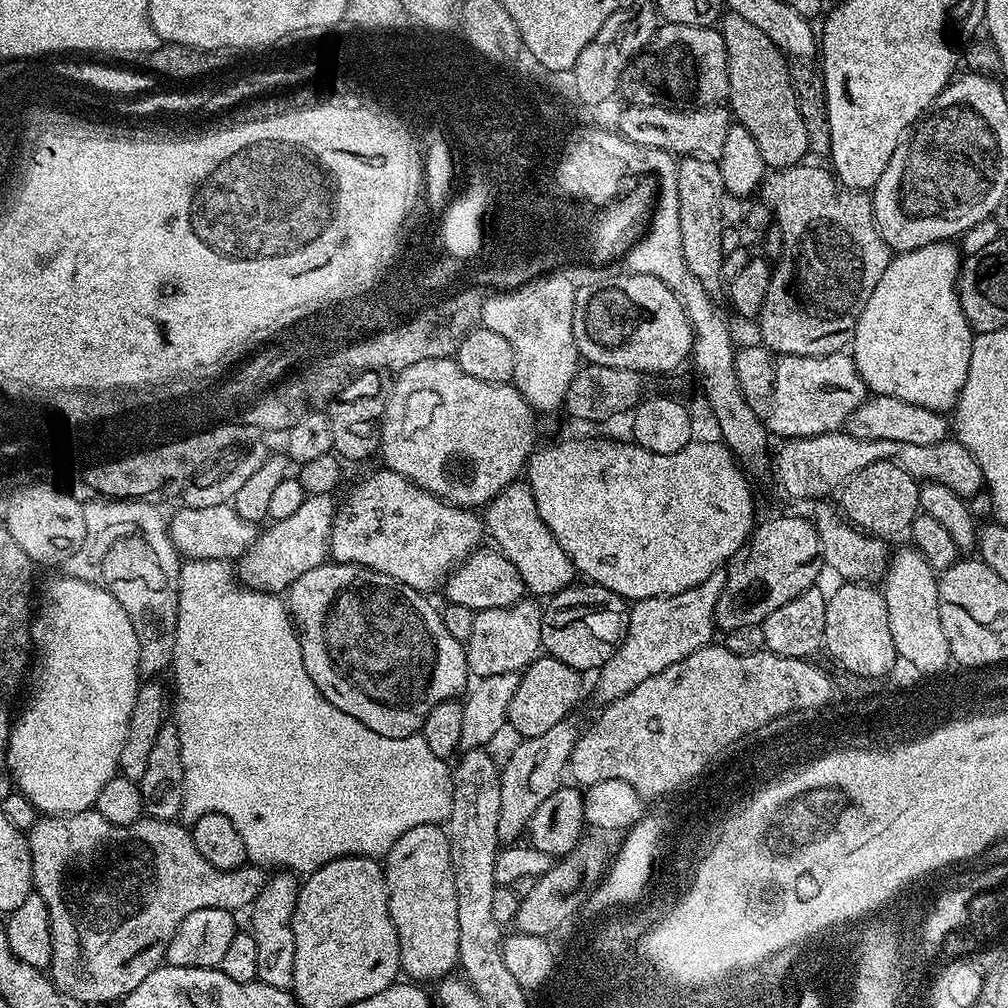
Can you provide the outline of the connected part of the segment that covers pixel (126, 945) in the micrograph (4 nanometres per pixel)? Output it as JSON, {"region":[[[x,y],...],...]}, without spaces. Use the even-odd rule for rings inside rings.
{"region":[[[95,810],[74,812],[69,816],[44,814],[37,818],[32,828],[27,829],[26,835],[32,855],[34,892],[35,895],[42,897],[50,910],[50,938],[52,939],[50,975],[52,982],[69,1001],[81,1000],[84,1004],[106,1004],[110,1000],[123,1001],[124,996],[133,992],[138,986],[138,982],[142,982],[142,978],[146,978],[146,974],[150,974],[150,970],[165,963],[164,955],[168,949],[170,938],[174,938],[174,930],[178,930],[178,926],[182,922],[182,918],[186,918],[186,914],[194,914],[194,910],[203,908],[247,909],[255,902],[256,895],[262,890],[266,879],[265,869],[260,866],[245,866],[237,868],[234,872],[223,872],[210,866],[210,862],[206,862],[206,858],[202,858],[202,854],[198,854],[198,849],[194,847],[191,831],[183,823],[171,820],[141,818],[132,824],[118,826],[114,822],[106,822],[106,818],[102,818],[102,814],[98,814]]]}

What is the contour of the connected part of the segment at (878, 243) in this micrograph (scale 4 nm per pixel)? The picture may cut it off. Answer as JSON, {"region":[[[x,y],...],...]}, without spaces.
{"region":[[[801,162],[795,164],[793,168],[778,168],[769,171],[758,189],[759,199],[771,208],[775,227],[779,228],[782,234],[782,250],[774,262],[770,290],[766,290],[766,302],[760,311],[758,323],[760,323],[760,336],[764,339],[761,340],[763,347],[769,348],[771,352],[778,352],[781,356],[829,356],[835,352],[845,351],[852,343],[856,323],[866,302],[870,302],[870,294],[874,294],[874,286],[878,286],[878,278],[882,278],[886,266],[892,261],[894,255],[888,243],[882,238],[876,221],[872,218],[871,195],[864,190],[843,187],[827,167],[819,168],[816,164],[808,163]]]}

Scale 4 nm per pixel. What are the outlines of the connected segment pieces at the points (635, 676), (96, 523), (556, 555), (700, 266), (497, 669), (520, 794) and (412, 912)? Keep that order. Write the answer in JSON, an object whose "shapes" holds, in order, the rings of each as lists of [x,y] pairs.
{"shapes":[[[[718,571],[710,574],[706,582],[690,590],[682,590],[682,594],[635,601],[628,614],[628,629],[623,642],[619,644],[611,658],[598,669],[597,676],[600,677],[596,680],[596,696],[601,700],[601,705],[607,706],[612,701],[630,694],[630,690],[634,690],[634,686],[639,686],[641,682],[646,682],[646,678],[654,678],[654,674],[662,674],[662,670],[674,666],[674,662],[682,662],[682,658],[694,654],[699,648],[709,647],[713,643],[712,632],[717,631],[716,603],[722,594],[723,585],[724,572]]],[[[97,498],[84,504],[86,514],[86,538],[78,550],[66,562],[67,575],[78,580],[85,580],[105,588],[118,602],[122,602],[122,610],[130,618],[134,630],[138,634],[140,649],[138,662],[140,675],[144,678],[156,678],[160,671],[167,669],[172,663],[174,642],[176,641],[176,615],[180,601],[180,563],[182,557],[172,544],[168,533],[168,520],[159,512],[160,508],[147,499],[107,499]]],[[[523,479],[513,480],[488,501],[482,519],[487,535],[496,543],[493,545],[511,562],[514,570],[518,570],[525,589],[533,597],[551,598],[577,579],[577,568],[542,522],[530,486]]],[[[689,156],[681,159],[676,165],[678,174],[678,223],[682,226],[682,258],[694,276],[702,284],[704,289],[710,294],[716,294],[721,291],[722,281],[722,262],[724,261],[724,252],[722,248],[722,230],[725,228],[725,221],[720,221],[724,216],[724,200],[726,193],[722,174],[720,173],[719,163],[712,158],[701,158],[699,156]]],[[[525,598],[514,606],[481,608],[473,618],[473,629],[466,641],[468,671],[473,677],[521,673],[541,655],[542,618],[544,613],[535,599]]],[[[571,719],[558,722],[558,726],[546,730],[546,734],[525,736],[508,760],[503,761],[500,769],[500,793],[502,806],[498,814],[496,839],[501,845],[508,846],[521,839],[527,829],[530,818],[550,794],[562,787],[560,780],[570,768],[572,751],[578,739],[578,728],[572,725]]],[[[423,824],[414,826],[394,842],[394,846],[388,851],[388,855],[383,857],[382,867],[386,886],[388,887],[388,905],[390,906],[390,918],[394,922],[394,930],[398,930],[398,946],[400,947],[400,967],[405,977],[411,978],[416,982],[425,982],[424,980],[439,981],[447,977],[451,968],[457,967],[460,955],[458,954],[458,894],[454,890],[454,870],[450,862],[450,842],[448,841],[447,831],[440,824]]]]}

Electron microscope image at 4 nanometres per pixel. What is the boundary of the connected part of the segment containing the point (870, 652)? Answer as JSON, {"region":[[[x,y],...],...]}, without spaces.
{"region":[[[844,582],[839,586],[828,596],[823,651],[828,651],[843,671],[854,671],[879,681],[892,672],[896,658],[883,591],[868,582]]]}

